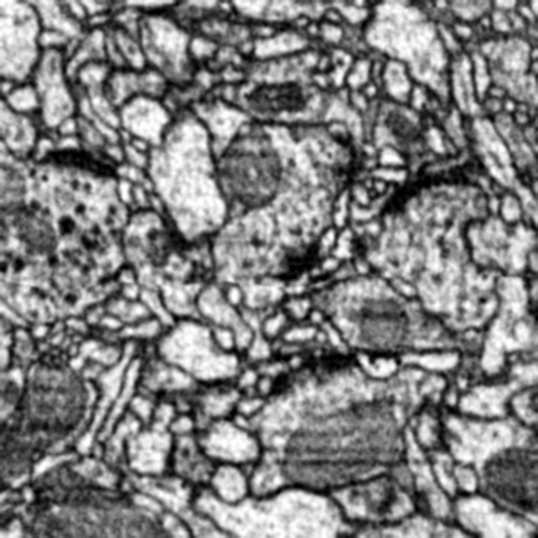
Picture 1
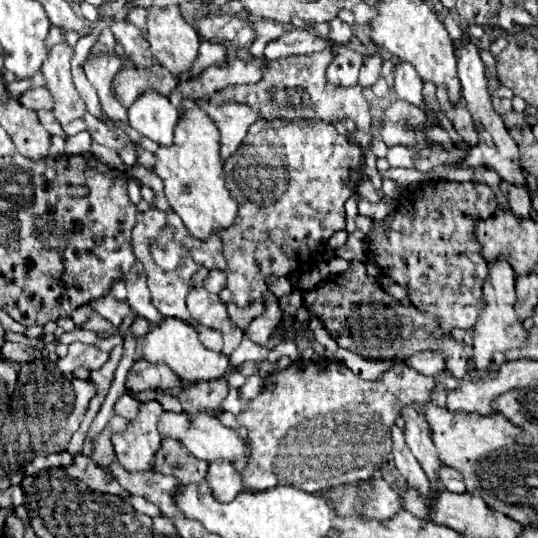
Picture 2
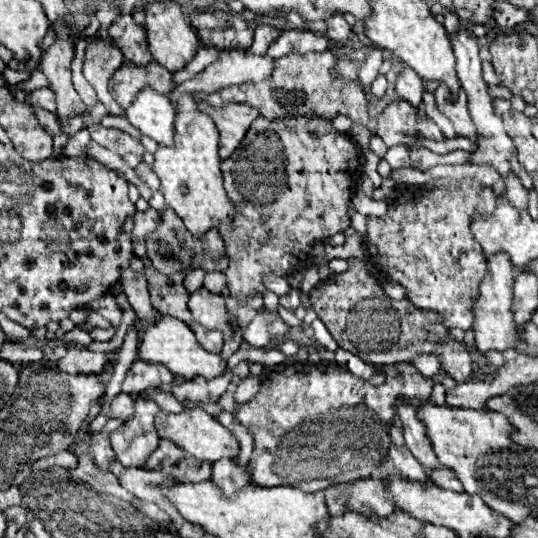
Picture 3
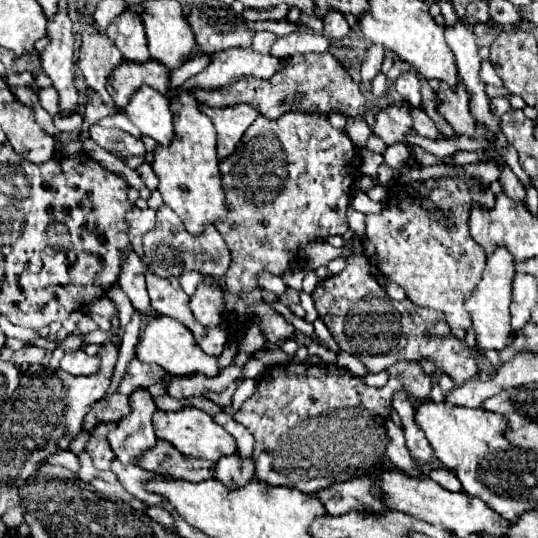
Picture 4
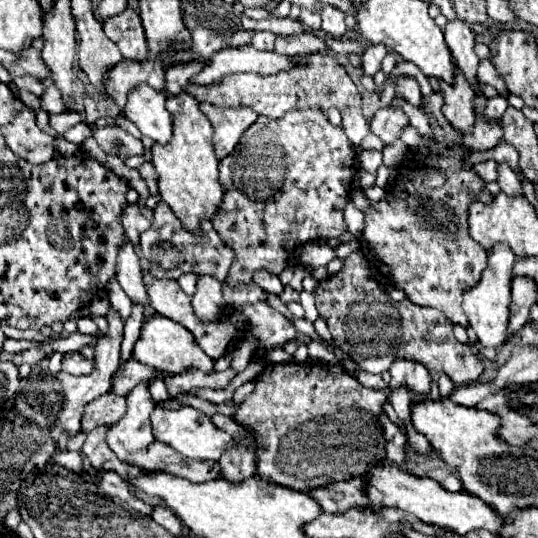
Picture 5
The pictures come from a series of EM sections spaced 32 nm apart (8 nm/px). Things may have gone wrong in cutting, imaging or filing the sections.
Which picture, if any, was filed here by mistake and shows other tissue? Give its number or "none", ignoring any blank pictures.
none

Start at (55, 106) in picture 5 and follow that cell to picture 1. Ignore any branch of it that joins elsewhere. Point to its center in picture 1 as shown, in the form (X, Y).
(23, 99)

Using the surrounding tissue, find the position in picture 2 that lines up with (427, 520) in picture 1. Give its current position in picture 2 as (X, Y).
(417, 520)

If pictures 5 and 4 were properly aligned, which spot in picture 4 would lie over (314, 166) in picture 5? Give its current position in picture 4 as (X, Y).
(314, 166)

